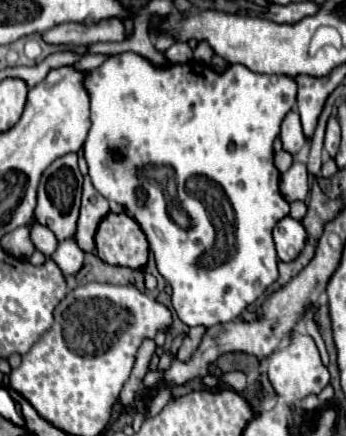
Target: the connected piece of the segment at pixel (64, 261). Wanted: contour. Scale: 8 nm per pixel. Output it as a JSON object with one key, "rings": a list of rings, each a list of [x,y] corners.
{"rings":[[[59,242],[57,244],[57,250],[49,256],[51,260],[55,260],[57,268],[63,272],[63,276],[69,276],[69,274],[77,274],[79,268],[83,266],[83,252],[77,248],[75,244],[75,252],[73,250],[67,250],[65,246],[61,246],[65,242]]]}

